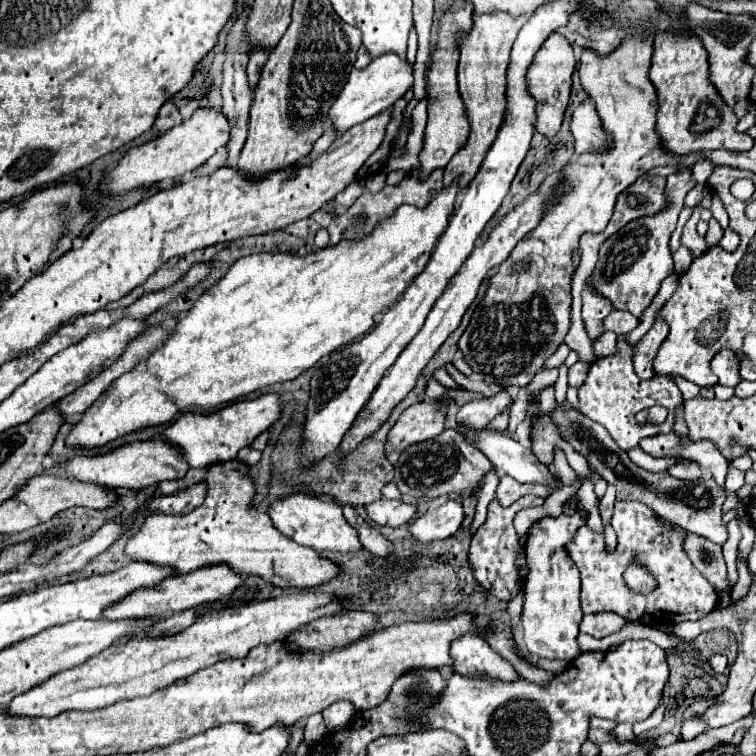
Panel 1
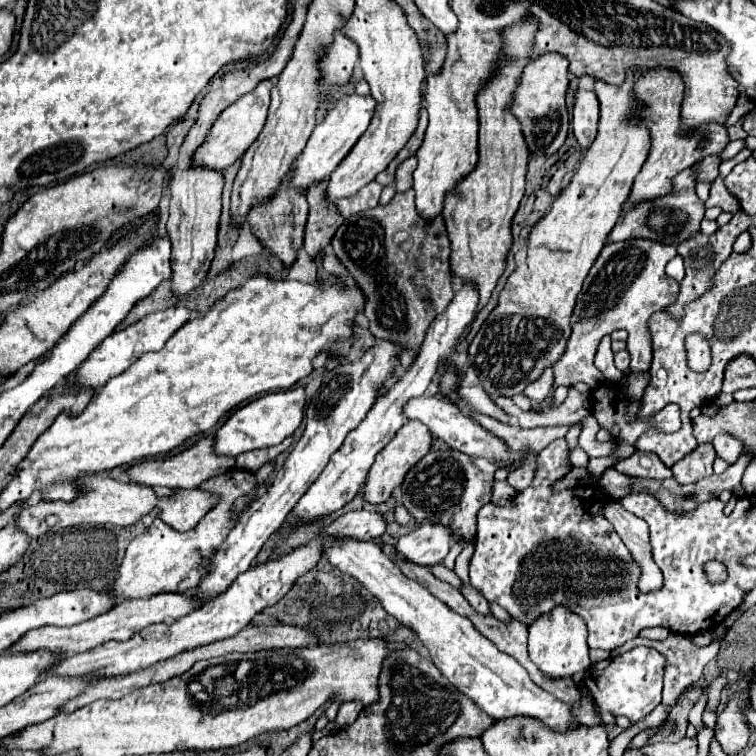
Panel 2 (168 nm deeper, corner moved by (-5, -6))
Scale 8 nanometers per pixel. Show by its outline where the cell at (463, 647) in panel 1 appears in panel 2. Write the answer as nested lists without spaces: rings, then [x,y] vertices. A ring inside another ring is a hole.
[[[354,539],[326,543],[326,557],[334,567],[358,579],[380,601],[380,605],[390,617],[400,621],[404,627],[412,629],[428,649],[432,663],[442,671],[442,675],[460,693],[470,697],[486,715],[490,715],[496,721],[510,719],[514,715],[534,717],[542,721],[542,725],[546,725],[550,731],[558,733],[580,727],[566,703],[554,699],[554,695],[538,687],[518,665],[518,661],[498,651],[490,639],[476,631],[470,619],[450,611],[450,607],[436,599],[428,589],[408,579],[376,543]]]

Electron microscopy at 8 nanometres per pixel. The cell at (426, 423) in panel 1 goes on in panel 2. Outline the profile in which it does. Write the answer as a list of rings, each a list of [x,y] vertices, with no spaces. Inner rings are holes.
[[[406,421],[400,427],[400,431],[394,435],[394,439],[384,447],[384,451],[378,453],[378,457],[376,457],[368,477],[366,477],[366,483],[364,483],[364,501],[366,503],[384,503],[384,501],[388,501],[392,491],[402,485],[406,473],[430,451],[430,441],[432,441],[432,435],[430,435],[430,431],[424,423]]]

